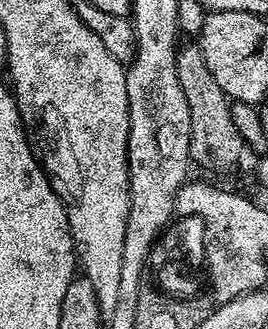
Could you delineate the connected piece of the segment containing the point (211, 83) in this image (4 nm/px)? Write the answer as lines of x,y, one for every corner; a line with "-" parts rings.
196,44
182,45
177,51
175,71
178,72
179,85
190,106
190,152
189,157
205,170
229,170
244,154
247,147
243,136
231,120
231,99
215,84
215,76
203,60
201,47

